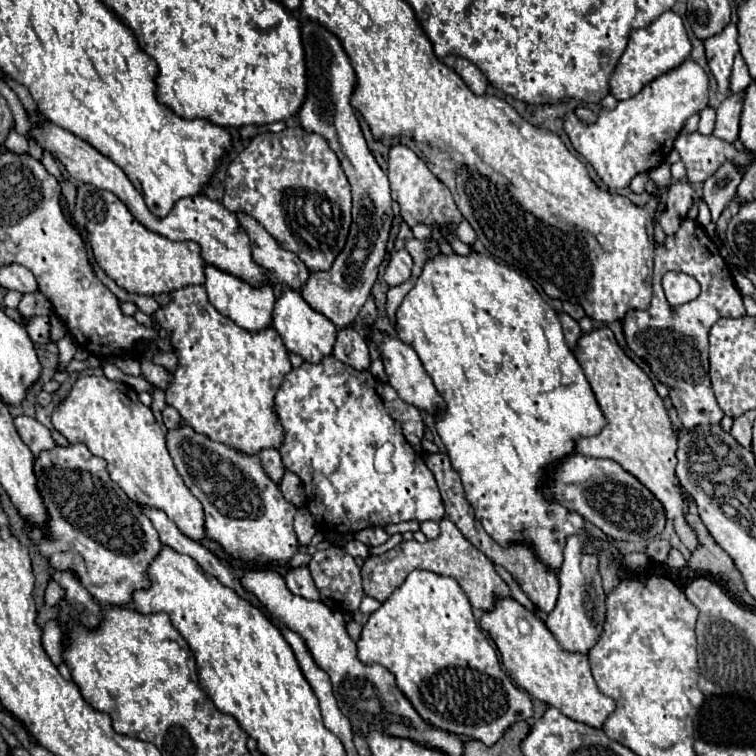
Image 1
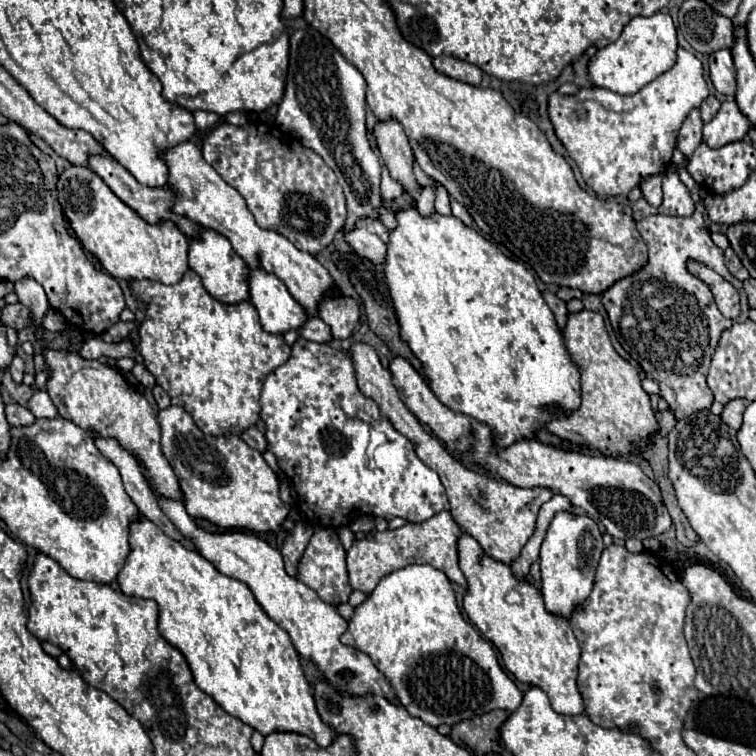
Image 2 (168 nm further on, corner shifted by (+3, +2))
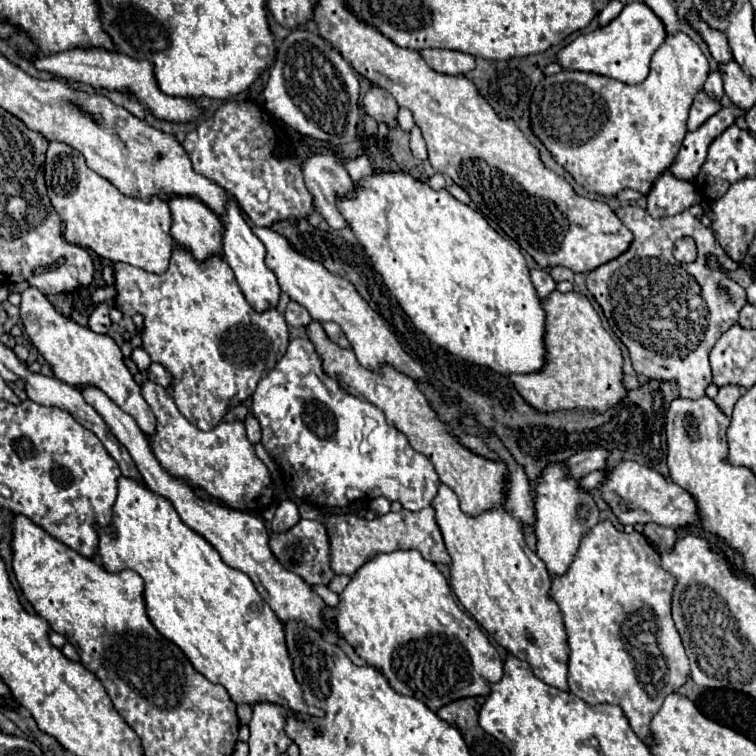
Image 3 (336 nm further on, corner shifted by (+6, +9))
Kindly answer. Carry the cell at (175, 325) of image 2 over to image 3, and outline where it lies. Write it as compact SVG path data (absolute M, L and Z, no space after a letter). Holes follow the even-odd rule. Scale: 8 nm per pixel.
M176 243L172 247L170 267L164 273L156 275L128 263L114 263L114 279L116 303L122 303L122 313L126 317L136 313L144 315L144 331L138 331L144 349L150 353L152 361L162 363L174 377L174 387L168 389L168 393L174 397L180 413L202 431L214 429L226 411L246 401L254 393L262 375L266 375L286 353L290 339L282 313L278 309L256 313L240 293L232 269L220 255L196 261L186 247Z

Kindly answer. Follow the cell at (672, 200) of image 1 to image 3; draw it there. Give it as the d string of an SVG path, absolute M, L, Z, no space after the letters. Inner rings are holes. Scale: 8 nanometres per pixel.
M664 171L654 181L654 187L646 199L646 211L654 219L662 219L668 215L682 213L684 209L690 209L696 203L698 193L690 181L680 181L670 171Z

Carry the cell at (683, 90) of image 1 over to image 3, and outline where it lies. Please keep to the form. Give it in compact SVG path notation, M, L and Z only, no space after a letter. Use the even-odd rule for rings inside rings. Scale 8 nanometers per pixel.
M668 35L652 57L650 75L638 85L626 85L604 75L582 71L560 71L544 77L540 85L536 85L536 93L532 93L530 127L552 153L554 161L562 165L586 191L602 197L614 197L622 189L634 189L648 195L656 177L672 165L676 153L680 151L680 141L684 141L688 133L686 121L690 105L702 89L708 71L710 67L706 55L688 35Z

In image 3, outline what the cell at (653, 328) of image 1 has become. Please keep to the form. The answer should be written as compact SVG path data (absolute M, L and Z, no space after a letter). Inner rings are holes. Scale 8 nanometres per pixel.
M638 205L618 207L616 215L634 233L634 241L628 247L628 251L624 251L620 257L592 269L592 273L586 275L586 289L600 303L612 331L626 345L634 371L648 379L678 381L680 397L688 397L688 399L704 397L706 387L712 383L708 353L718 341L718 337L738 323L738 313L746 305L746 291L736 281L726 277L722 271L710 271L706 267L708 253L714 253L720 265L726 269L738 269L740 265L726 255L726 251L716 241L712 229L700 223L700 219L696 217L698 211L700 211L698 207L692 207L672 217L652 219L648 211ZM686 235L692 237L698 247L698 257L692 263L680 263L672 255L672 245L676 237L686 237Z

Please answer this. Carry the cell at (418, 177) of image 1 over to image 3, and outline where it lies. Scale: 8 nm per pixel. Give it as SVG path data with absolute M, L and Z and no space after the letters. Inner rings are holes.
M372 85L362 101L364 109L368 115L372 115L376 121L384 121L388 125L396 123L396 113L398 113L398 103L396 99L382 87Z

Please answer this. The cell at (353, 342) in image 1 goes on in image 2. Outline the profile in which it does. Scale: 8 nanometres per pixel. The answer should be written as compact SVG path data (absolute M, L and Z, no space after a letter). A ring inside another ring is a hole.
M313 318L309 320L303 328L301 328L301 336L319 344L327 344L333 340L331 336L331 328L327 328L327 324L321 318Z

